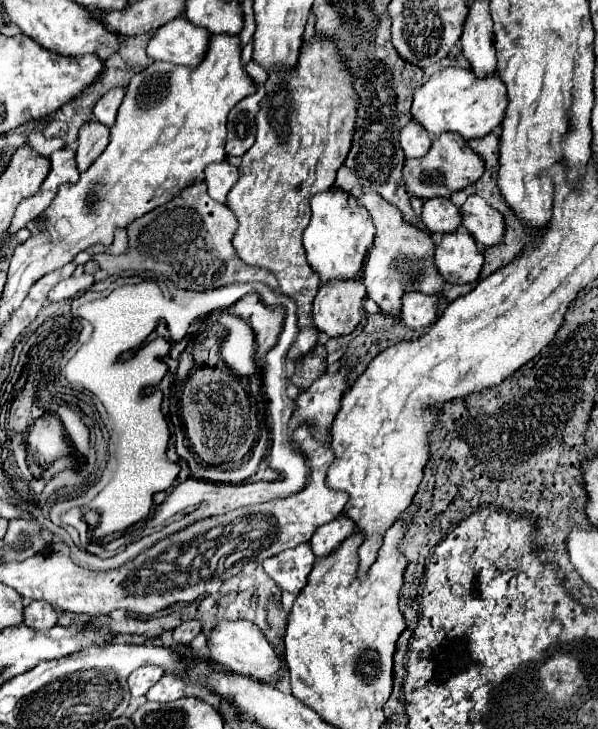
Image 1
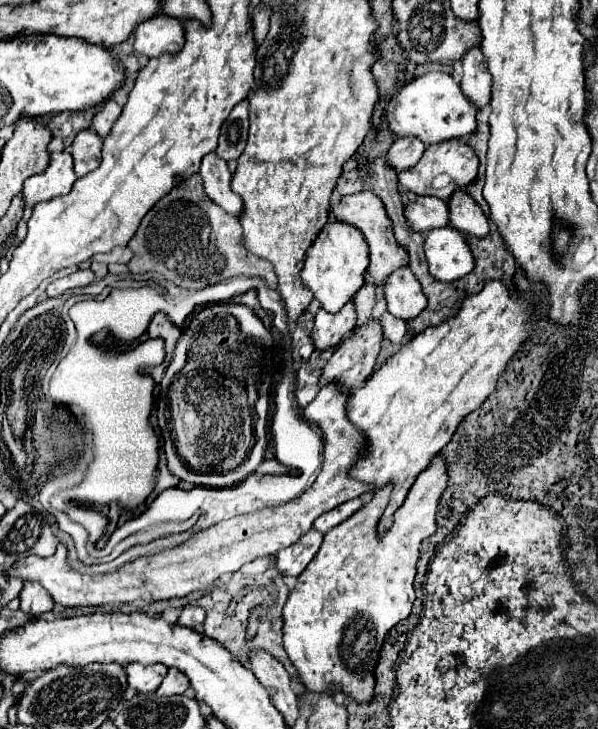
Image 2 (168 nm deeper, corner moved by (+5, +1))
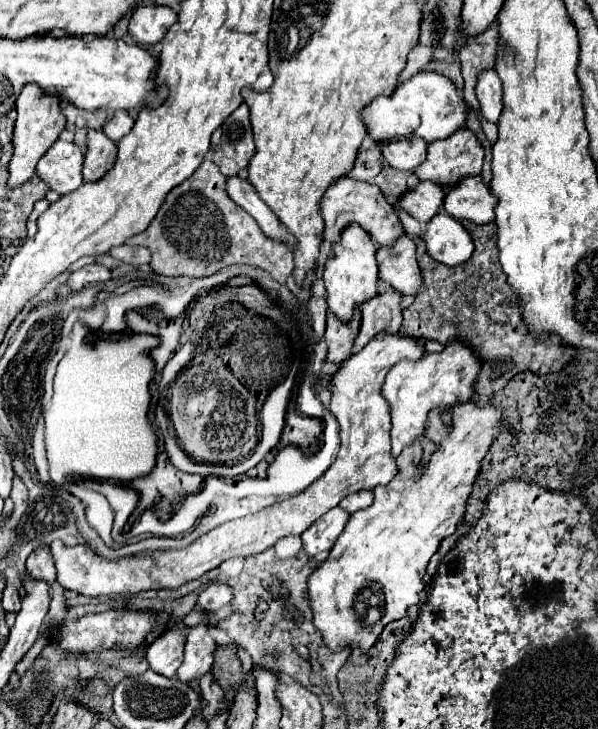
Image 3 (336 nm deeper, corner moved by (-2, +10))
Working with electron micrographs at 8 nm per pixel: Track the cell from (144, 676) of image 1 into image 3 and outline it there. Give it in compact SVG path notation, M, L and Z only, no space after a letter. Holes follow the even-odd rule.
M182 625L166 631L154 643L150 643L146 649L150 669L164 677L174 677L184 657L184 643L186 643L186 627Z

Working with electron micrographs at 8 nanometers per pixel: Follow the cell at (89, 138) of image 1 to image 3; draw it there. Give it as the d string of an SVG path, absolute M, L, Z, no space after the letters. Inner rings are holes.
M88 131L88 149L84 155L84 181L100 179L116 161L116 143L112 143L104 131Z

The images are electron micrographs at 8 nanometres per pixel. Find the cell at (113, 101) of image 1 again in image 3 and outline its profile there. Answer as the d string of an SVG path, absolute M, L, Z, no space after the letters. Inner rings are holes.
M120 111L120 113L114 113L114 115L106 121L106 125L104 125L102 131L104 131L112 141L120 141L120 137L124 137L124 135L132 129L132 125L134 125L134 117L132 117L130 113Z

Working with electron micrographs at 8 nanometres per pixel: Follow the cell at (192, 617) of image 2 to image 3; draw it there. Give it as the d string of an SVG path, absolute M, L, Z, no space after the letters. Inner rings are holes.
M210 583L198 597L198 607L212 613L224 605L228 605L232 599L232 589L224 583Z

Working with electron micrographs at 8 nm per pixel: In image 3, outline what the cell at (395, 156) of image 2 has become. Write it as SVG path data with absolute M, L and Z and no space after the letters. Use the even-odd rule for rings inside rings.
M396 139L380 145L384 161L400 171L414 171L426 159L426 141Z

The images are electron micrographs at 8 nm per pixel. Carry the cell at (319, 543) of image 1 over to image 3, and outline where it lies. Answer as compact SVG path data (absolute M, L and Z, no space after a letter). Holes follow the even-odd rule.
M360 491L360 493L352 493L350 497L344 497L344 501L340 501L340 507L342 507L342 509L348 509L350 513L354 513L354 511L358 511L358 509L364 509L364 507L372 505L372 499L374 499L372 491L370 491L370 493Z

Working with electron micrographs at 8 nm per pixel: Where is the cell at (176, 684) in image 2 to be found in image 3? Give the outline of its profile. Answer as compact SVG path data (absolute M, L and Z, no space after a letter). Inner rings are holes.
M196 625L188 631L186 649L184 649L184 661L178 669L180 681L194 681L200 679L210 671L212 665L212 653L214 653L216 641L208 635L208 625Z

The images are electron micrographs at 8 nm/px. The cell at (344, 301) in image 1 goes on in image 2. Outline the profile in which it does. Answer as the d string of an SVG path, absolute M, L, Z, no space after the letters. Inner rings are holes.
M347 302L339 314L329 314L325 310L319 310L315 314L315 326L311 332L311 340L313 346L321 352L329 350L329 348L337 348L339 342L353 332L357 322L357 312L353 302Z

